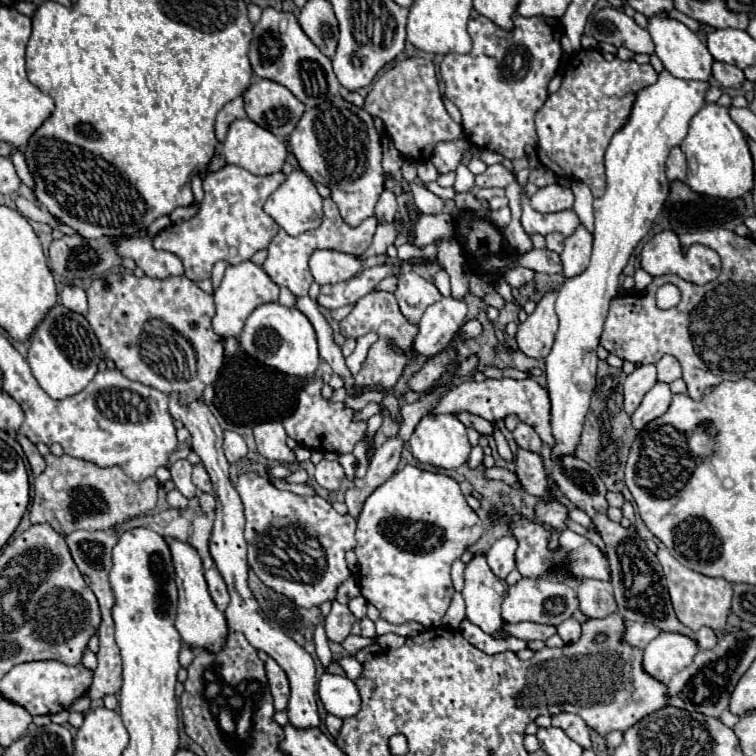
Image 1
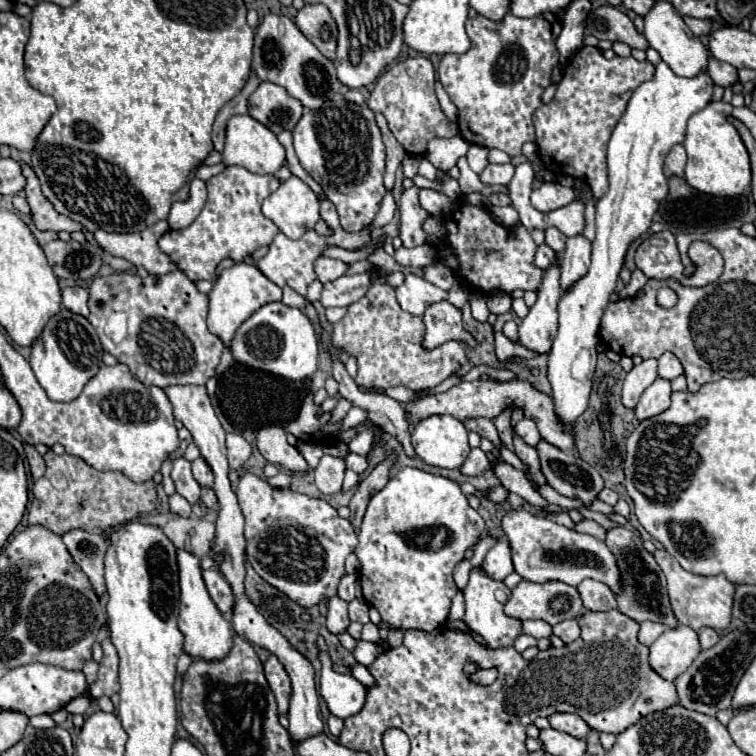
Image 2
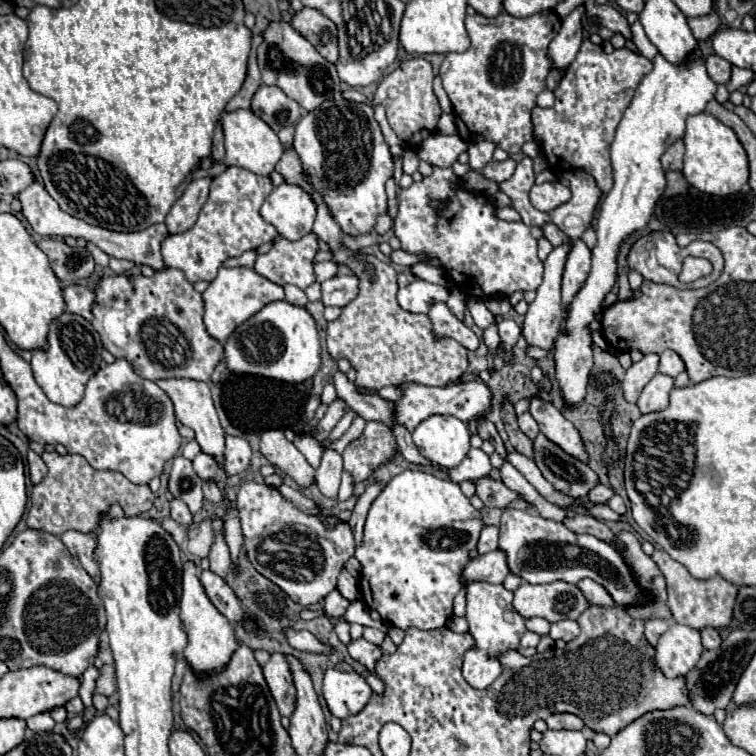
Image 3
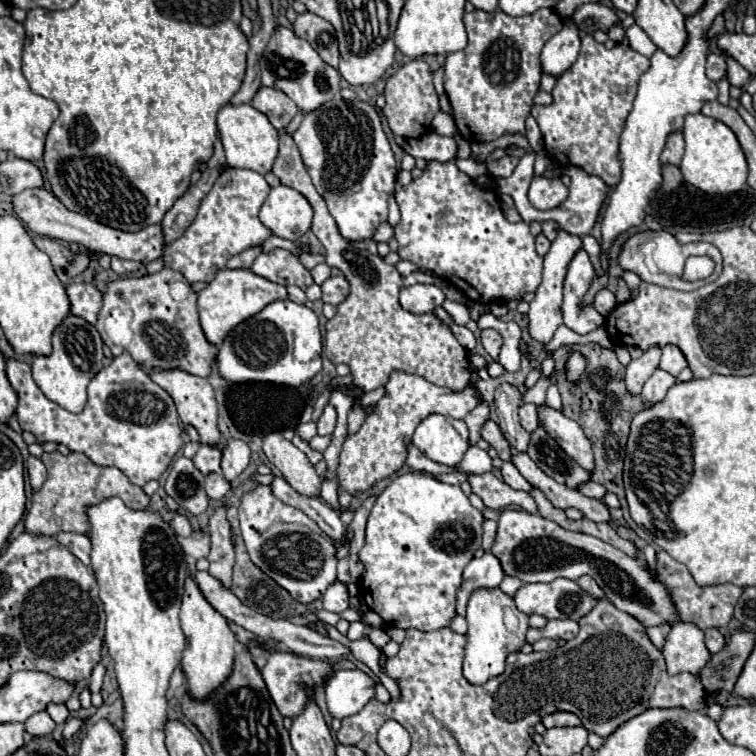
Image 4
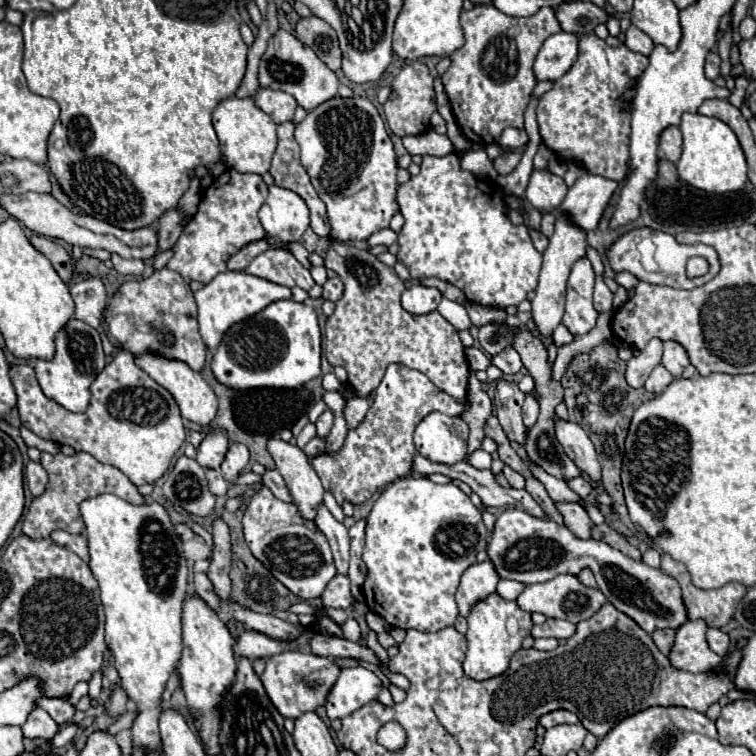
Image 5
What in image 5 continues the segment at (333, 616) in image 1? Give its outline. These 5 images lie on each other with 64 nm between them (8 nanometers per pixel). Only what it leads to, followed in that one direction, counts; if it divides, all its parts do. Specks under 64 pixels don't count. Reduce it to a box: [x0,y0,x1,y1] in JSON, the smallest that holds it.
[322,574,352,610]

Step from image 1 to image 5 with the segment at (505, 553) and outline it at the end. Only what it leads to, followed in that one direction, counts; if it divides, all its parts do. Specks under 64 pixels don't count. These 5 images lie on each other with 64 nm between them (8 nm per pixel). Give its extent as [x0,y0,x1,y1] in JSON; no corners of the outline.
[456,558,500,616]

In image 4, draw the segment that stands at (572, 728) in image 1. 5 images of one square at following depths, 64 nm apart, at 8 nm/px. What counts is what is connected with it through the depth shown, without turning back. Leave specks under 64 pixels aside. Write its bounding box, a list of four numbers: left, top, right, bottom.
[542,712,580,728]

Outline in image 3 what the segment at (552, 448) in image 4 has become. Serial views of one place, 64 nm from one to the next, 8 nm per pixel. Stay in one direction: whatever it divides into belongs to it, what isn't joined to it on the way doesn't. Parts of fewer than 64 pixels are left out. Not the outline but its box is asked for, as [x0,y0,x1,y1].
[534,434,600,498]

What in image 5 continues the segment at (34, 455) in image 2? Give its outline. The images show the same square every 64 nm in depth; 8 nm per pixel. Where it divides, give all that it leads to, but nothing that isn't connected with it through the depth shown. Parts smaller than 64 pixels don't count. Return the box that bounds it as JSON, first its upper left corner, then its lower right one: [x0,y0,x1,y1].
[24,460,48,496]

